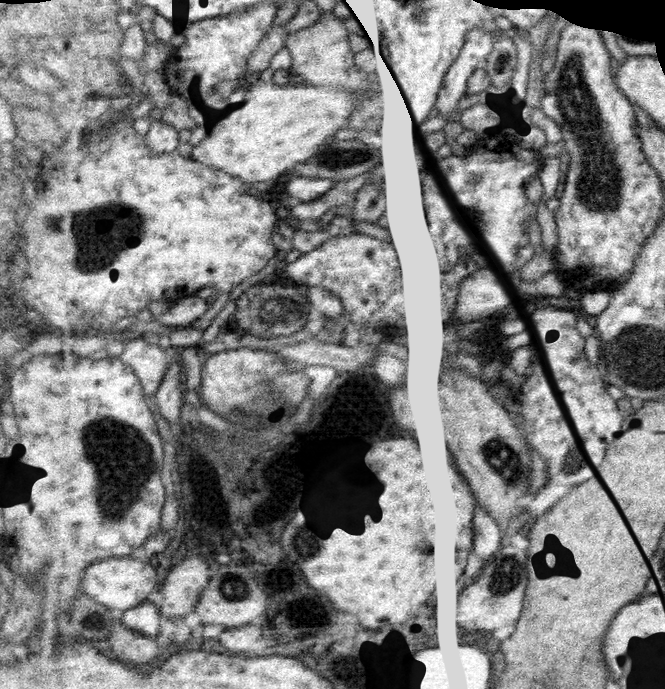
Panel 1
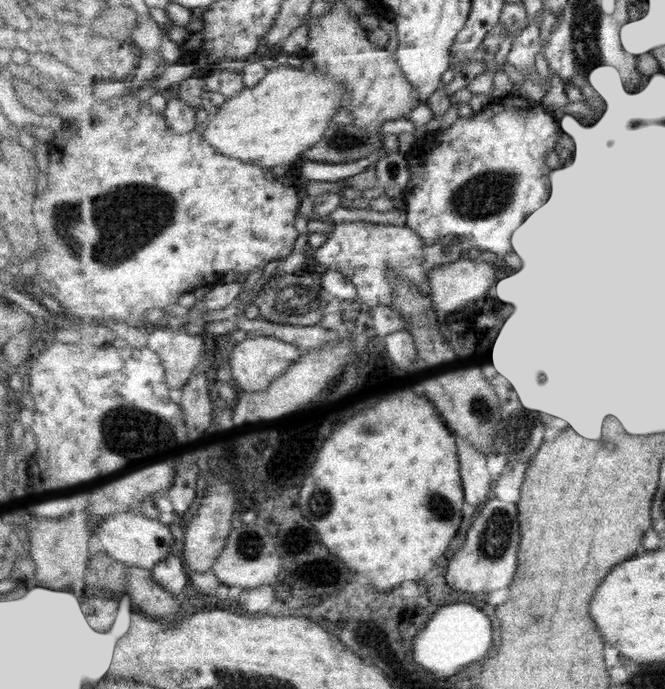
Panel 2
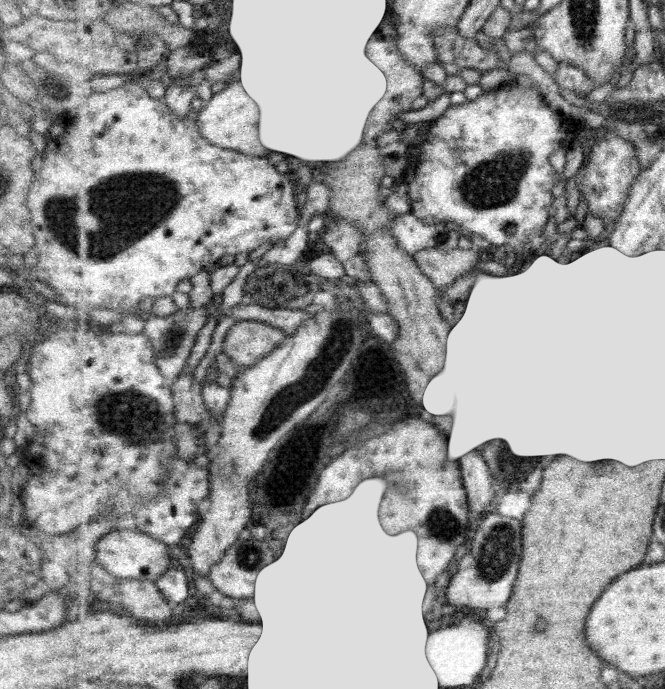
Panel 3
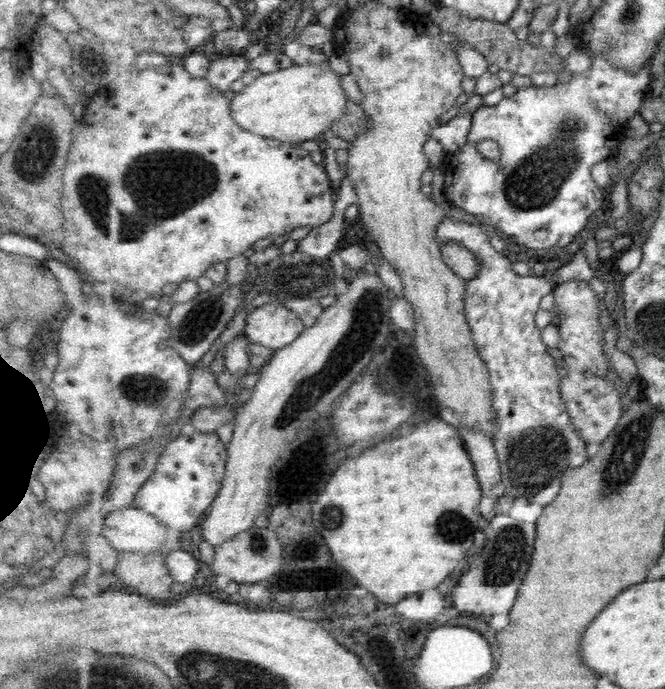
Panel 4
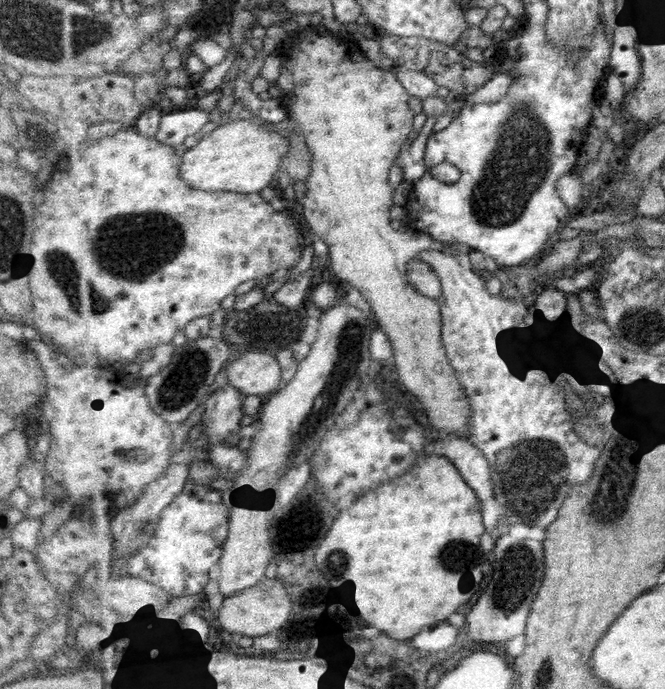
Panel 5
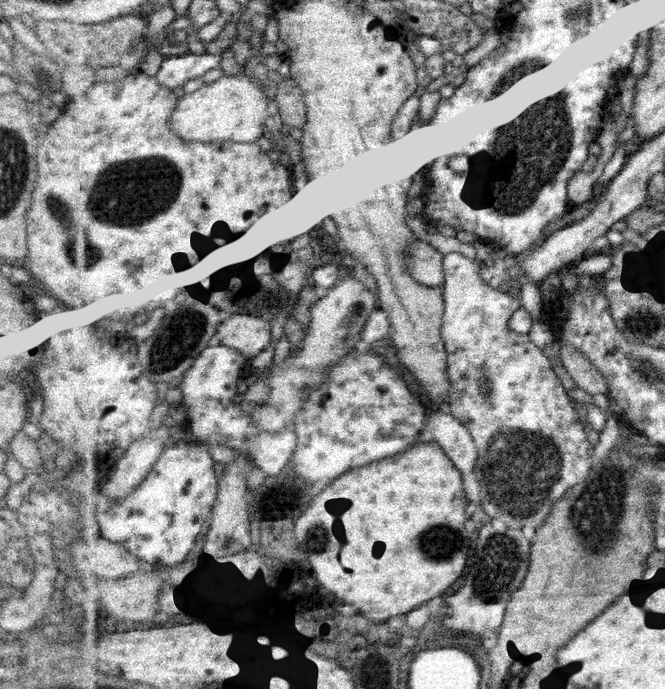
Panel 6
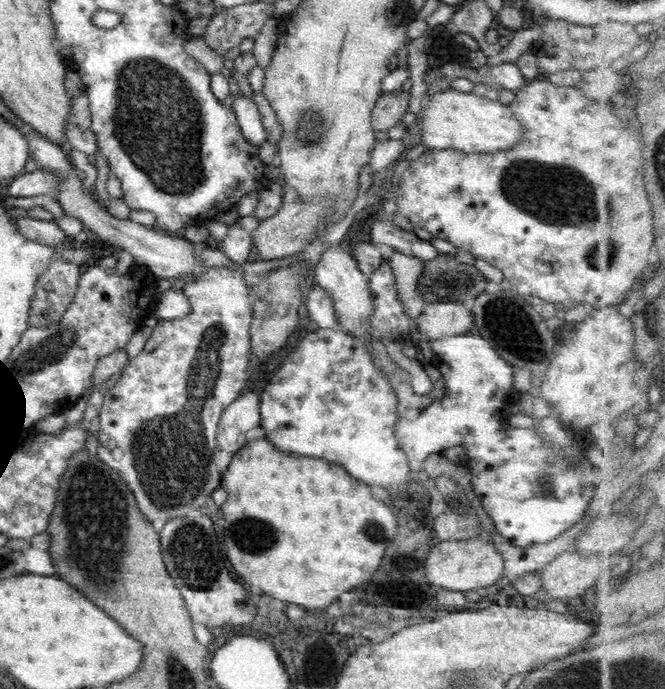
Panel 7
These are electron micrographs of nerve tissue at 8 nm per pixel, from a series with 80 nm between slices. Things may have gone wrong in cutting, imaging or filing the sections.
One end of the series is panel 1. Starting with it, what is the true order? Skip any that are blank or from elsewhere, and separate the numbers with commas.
1, 2, 3, 4, 5, 6, 7

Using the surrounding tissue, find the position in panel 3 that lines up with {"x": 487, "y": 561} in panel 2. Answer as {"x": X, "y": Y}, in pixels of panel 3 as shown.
{"x": 491, "y": 573}

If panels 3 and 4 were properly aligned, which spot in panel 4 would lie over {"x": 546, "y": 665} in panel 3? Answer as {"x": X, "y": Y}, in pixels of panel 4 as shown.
{"x": 550, "y": 670}

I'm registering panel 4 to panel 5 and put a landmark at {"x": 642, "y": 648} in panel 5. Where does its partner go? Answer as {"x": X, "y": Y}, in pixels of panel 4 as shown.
{"x": 621, "y": 645}

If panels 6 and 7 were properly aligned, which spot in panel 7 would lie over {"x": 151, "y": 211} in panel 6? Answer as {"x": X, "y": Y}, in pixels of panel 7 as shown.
{"x": 530, "y": 211}

